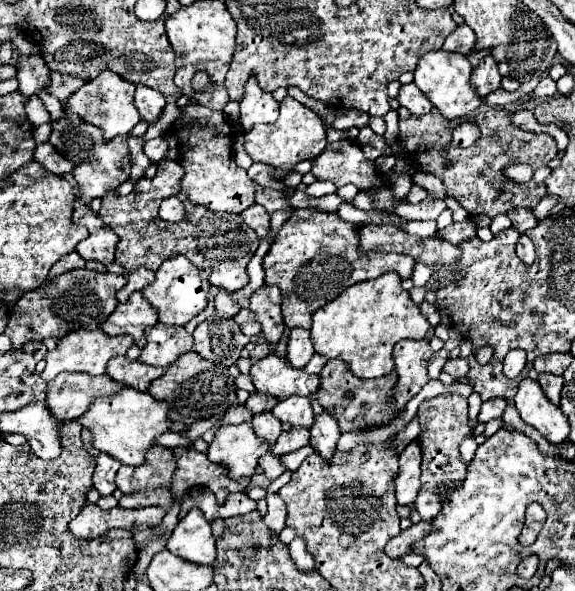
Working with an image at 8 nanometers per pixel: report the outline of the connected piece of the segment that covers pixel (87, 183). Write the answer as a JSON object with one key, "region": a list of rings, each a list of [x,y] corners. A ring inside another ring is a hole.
{"region":[[[63,116],[59,122],[53,124],[53,134],[49,142],[65,156],[75,160],[75,170],[73,176],[79,184],[79,192],[85,204],[91,204],[93,198],[101,198],[105,192],[115,190],[129,178],[131,170],[131,160],[129,160],[129,146],[127,146],[127,136],[117,136],[111,142],[103,140],[103,132],[97,126],[91,126],[83,122],[77,116]]]}

